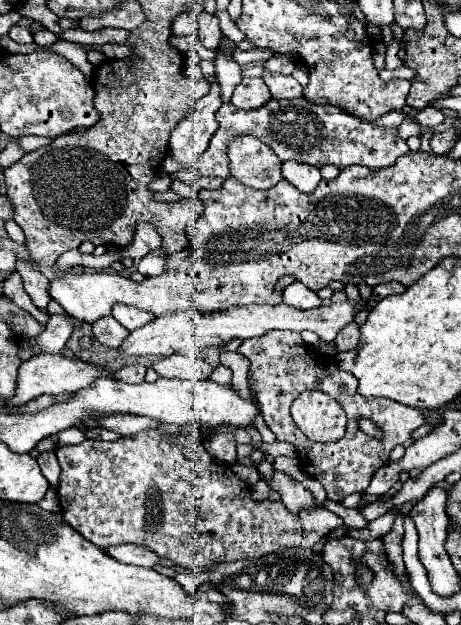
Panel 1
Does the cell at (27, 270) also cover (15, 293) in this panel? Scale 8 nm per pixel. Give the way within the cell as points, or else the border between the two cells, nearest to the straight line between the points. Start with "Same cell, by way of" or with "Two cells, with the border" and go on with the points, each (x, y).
Two cells, with the border (16, 271), (22, 276), (25, 292), (31, 298), (31, 302), (39, 310), (47, 312)

